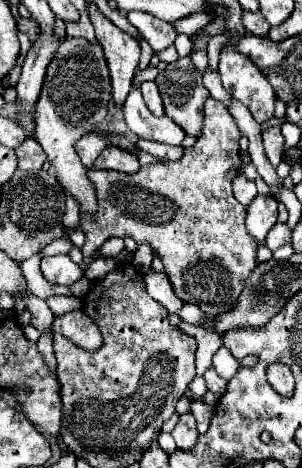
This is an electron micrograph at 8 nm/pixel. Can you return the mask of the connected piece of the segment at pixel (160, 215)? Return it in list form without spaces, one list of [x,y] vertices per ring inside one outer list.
[[[211,99],[205,103],[205,123],[203,133],[193,147],[183,149],[183,157],[177,161],[159,161],[141,165],[133,175],[117,171],[99,171],[89,169],[89,179],[95,183],[99,209],[93,219],[83,219],[81,229],[85,231],[83,257],[91,257],[103,241],[109,237],[133,237],[137,243],[149,243],[155,255],[161,257],[165,273],[177,293],[185,303],[199,305],[209,317],[217,317],[233,309],[241,291],[245,289],[245,279],[257,267],[257,249],[259,243],[251,239],[245,227],[245,205],[241,205],[231,191],[233,179],[241,169],[241,151],[239,151],[239,127],[231,117],[229,109]]]

